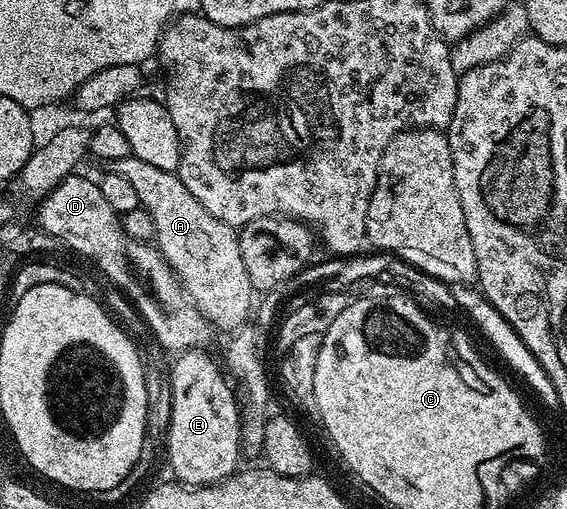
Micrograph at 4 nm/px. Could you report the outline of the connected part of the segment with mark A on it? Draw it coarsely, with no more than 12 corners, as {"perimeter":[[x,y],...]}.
{"perimeter":[[128,156],[155,246],[215,330],[252,315],[237,228],[173,171]]}

